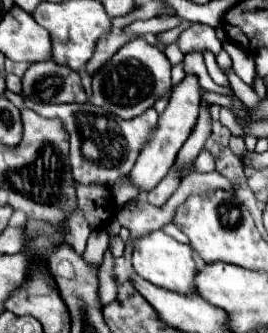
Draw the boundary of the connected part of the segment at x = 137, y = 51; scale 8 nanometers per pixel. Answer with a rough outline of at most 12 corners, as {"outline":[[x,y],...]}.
{"outline":[[127,41],[93,75],[97,107],[137,117],[171,91],[171,63]]}

